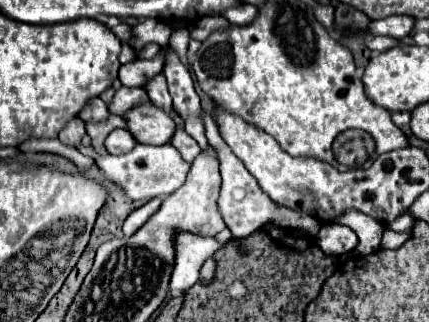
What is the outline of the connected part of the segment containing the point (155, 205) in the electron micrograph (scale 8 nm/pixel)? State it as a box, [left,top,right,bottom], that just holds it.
[123,197,161,237]

